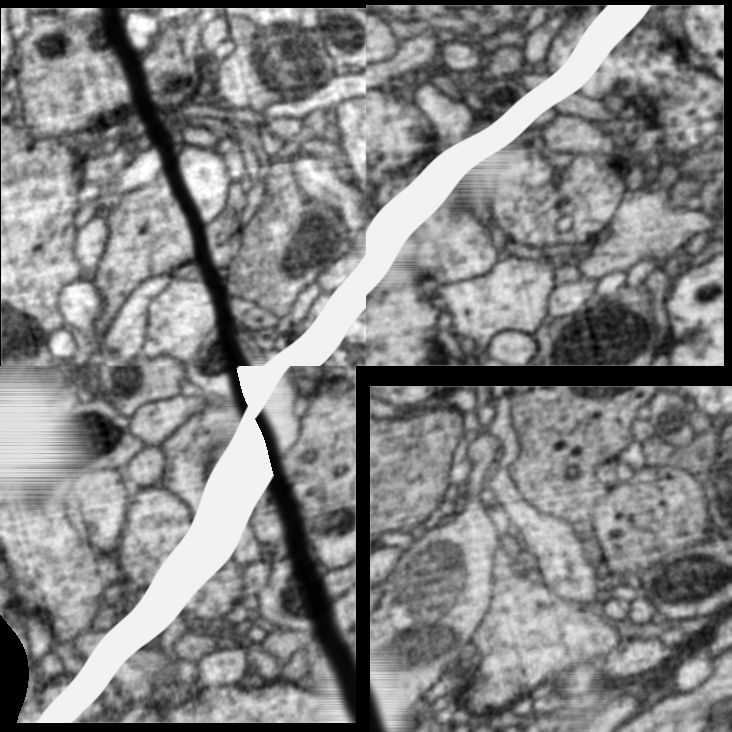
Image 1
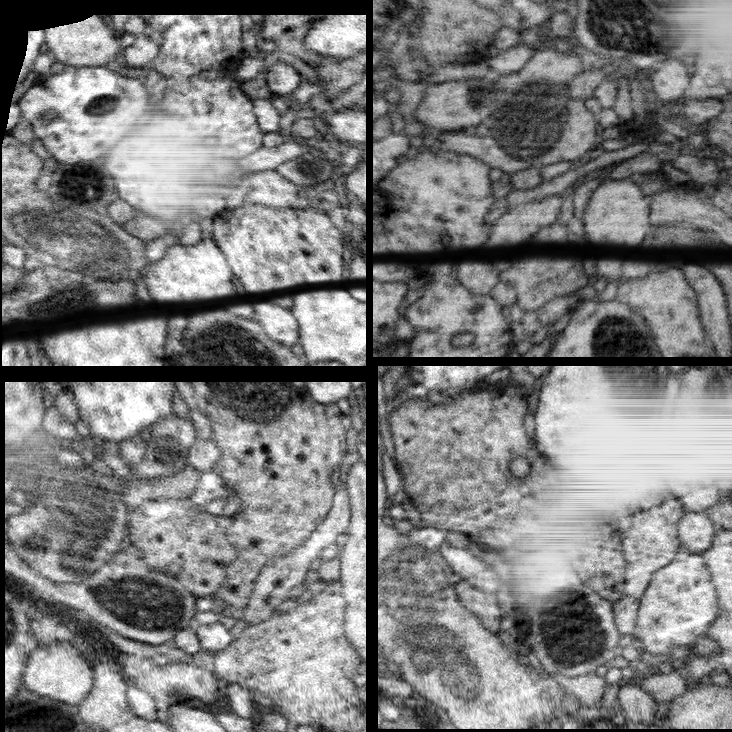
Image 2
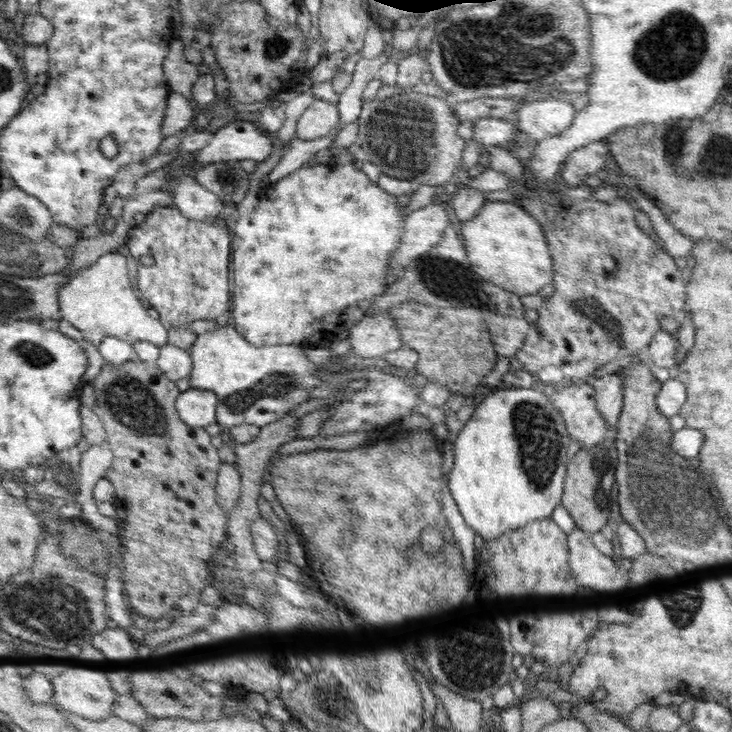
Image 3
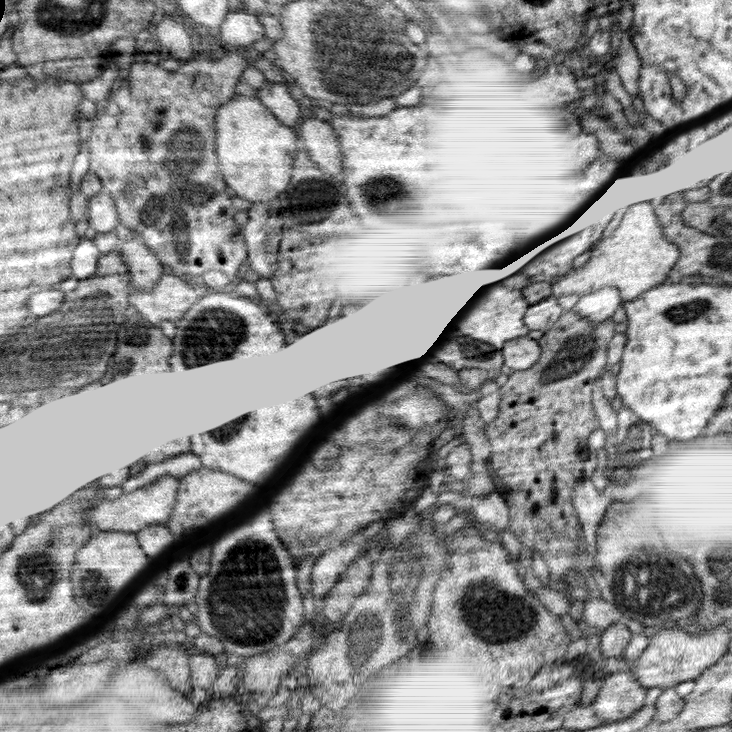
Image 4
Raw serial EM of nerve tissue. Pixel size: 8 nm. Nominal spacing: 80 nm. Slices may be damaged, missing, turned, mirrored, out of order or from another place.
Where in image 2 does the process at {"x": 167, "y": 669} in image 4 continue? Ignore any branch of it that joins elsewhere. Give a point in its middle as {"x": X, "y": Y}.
{"x": 664, "y": 687}

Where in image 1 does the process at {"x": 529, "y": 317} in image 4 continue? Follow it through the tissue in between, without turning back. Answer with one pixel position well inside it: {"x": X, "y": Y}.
{"x": 567, "y": 298}

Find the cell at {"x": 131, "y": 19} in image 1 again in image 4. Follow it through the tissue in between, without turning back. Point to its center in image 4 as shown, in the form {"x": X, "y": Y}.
{"x": 203, "y": 3}

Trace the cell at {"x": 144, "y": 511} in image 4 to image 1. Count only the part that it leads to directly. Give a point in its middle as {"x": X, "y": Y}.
{"x": 156, "y": 422}

